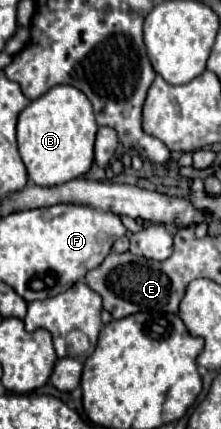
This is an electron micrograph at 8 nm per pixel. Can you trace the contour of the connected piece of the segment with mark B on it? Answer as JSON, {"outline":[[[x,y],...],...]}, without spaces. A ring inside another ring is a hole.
{"outline":[[[56,85],[46,95],[34,99],[18,117],[18,149],[28,177],[40,187],[64,185],[82,177],[94,163],[96,119],[88,97],[72,85]]]}

